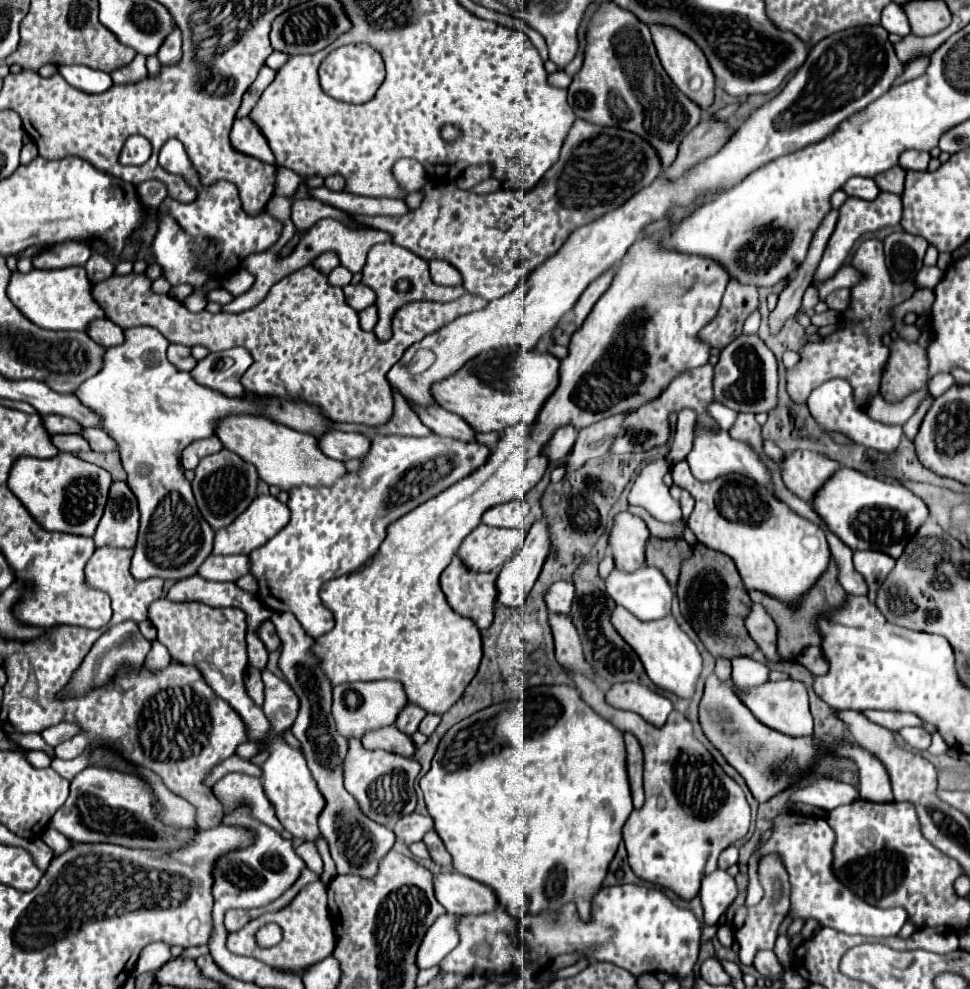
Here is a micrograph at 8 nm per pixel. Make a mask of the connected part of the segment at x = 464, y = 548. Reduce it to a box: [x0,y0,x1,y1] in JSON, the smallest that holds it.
[456,470,552,572]

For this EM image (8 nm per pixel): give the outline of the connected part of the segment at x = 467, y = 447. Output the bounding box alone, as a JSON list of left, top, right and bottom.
[248,434,490,638]

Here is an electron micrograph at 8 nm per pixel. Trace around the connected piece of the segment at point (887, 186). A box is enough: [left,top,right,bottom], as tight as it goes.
[874,166,906,194]

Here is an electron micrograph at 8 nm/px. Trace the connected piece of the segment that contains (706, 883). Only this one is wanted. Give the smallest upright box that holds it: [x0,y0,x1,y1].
[700,870,738,926]

